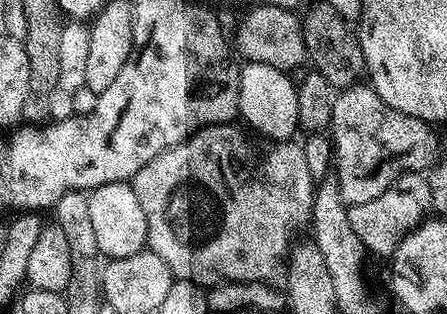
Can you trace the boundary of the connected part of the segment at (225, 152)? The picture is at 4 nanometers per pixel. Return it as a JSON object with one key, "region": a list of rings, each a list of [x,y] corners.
{"region":[[[225,123],[195,130],[191,137],[178,142],[173,149],[162,151],[154,159],[150,159],[150,163],[146,163],[146,167],[142,167],[142,171],[135,173],[131,179],[130,184],[134,195],[138,195],[138,203],[142,203],[142,211],[146,214],[147,248],[156,253],[158,259],[162,259],[162,263],[166,263],[166,267],[170,267],[173,278],[177,281],[189,281],[201,287],[218,285],[221,281],[283,282],[289,269],[290,250],[288,251],[288,248],[292,245],[292,233],[298,232],[299,229],[307,230],[311,226],[317,182],[313,181],[310,171],[306,168],[303,144],[292,139],[265,143],[263,140],[249,135],[243,128],[235,129],[234,126],[235,124]]]}

